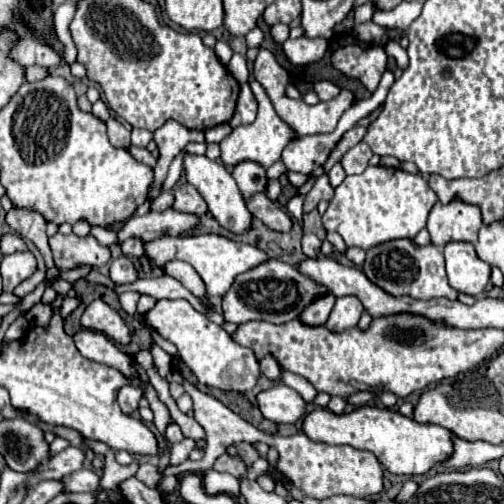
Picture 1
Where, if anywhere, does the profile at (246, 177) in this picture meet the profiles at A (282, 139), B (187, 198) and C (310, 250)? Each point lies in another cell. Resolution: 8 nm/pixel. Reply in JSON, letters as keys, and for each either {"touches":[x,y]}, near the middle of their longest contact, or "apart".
{"A":{"touches":[251,160]},"B":"apart","C":"apart"}

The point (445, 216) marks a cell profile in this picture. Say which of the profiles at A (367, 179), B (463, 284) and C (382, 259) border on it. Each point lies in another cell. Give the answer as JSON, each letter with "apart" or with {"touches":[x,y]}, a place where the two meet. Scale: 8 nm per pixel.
{"A":{"touches":[428,213]},"B":{"touches":[458,241]},"C":{"touches":[436,245]}}

